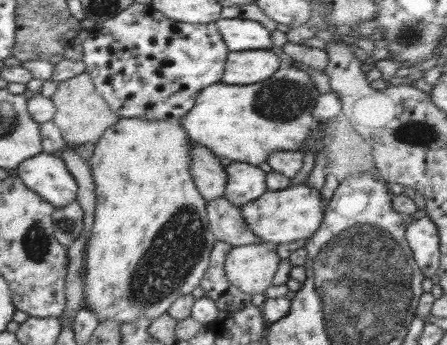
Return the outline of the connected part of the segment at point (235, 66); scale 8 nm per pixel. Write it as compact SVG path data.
M271 50L230 51L221 83L242 86L270 78L281 66L281 58Z

